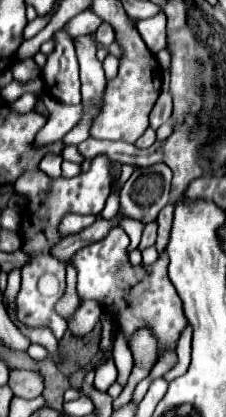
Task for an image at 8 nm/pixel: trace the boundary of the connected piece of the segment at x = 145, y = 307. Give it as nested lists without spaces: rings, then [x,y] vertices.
[[[117,226],[113,228],[103,242],[95,242],[91,246],[81,248],[71,260],[77,266],[77,294],[81,300],[101,300],[103,306],[111,306],[113,320],[123,326],[125,338],[131,336],[135,328],[141,324],[149,324],[159,338],[159,352],[165,344],[175,348],[175,340],[188,320],[183,316],[181,298],[169,282],[167,267],[169,259],[165,253],[153,264],[132,266],[127,255],[129,236]]]

